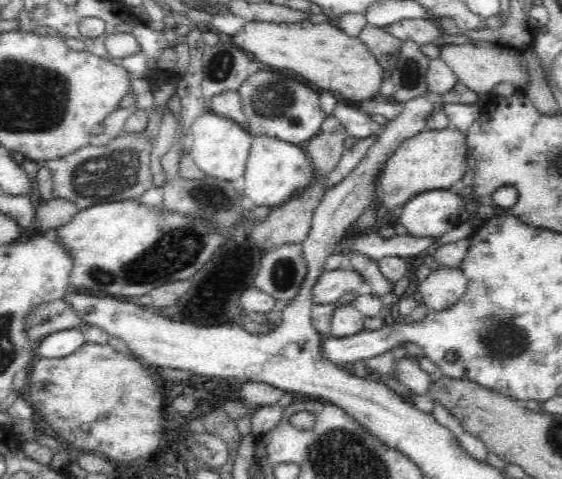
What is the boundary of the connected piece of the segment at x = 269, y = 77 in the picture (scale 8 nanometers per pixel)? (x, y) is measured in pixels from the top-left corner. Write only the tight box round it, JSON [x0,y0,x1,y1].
[238,71,327,146]

